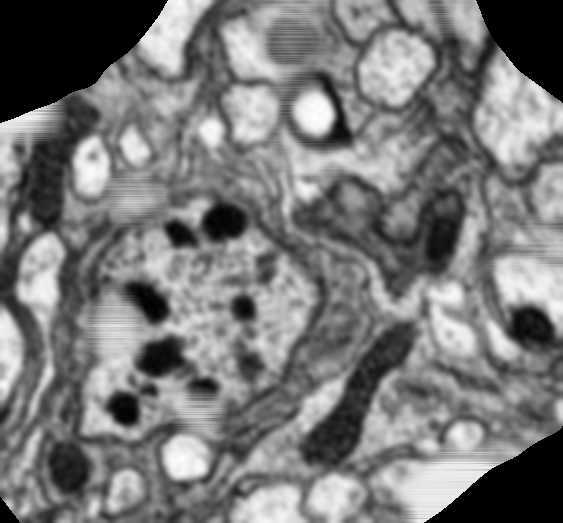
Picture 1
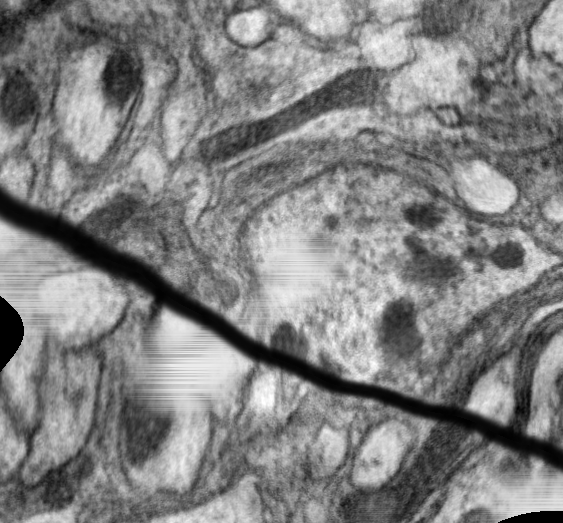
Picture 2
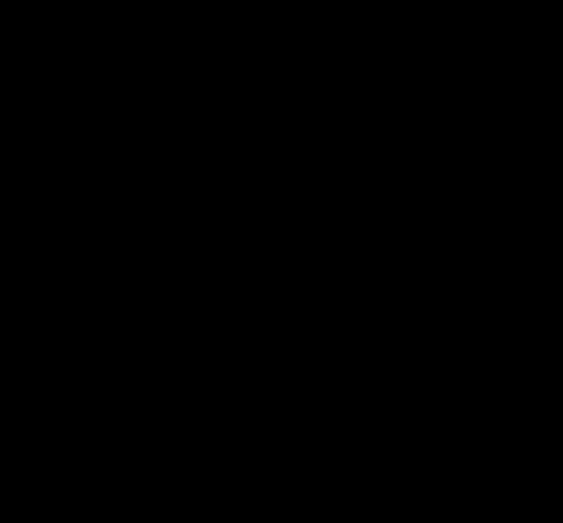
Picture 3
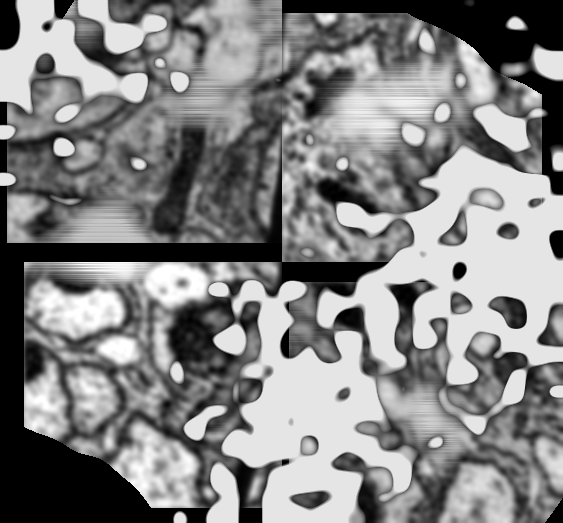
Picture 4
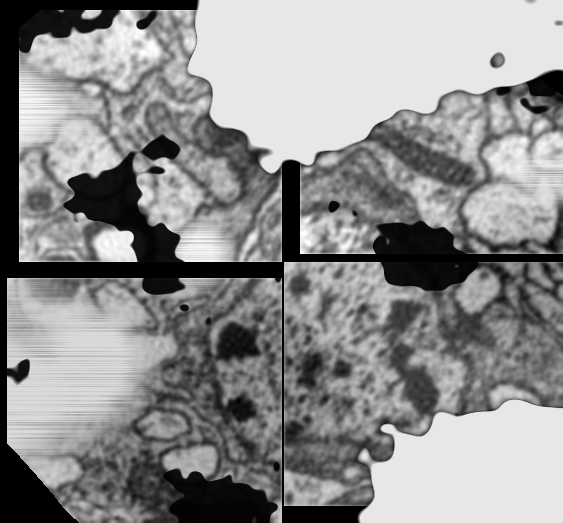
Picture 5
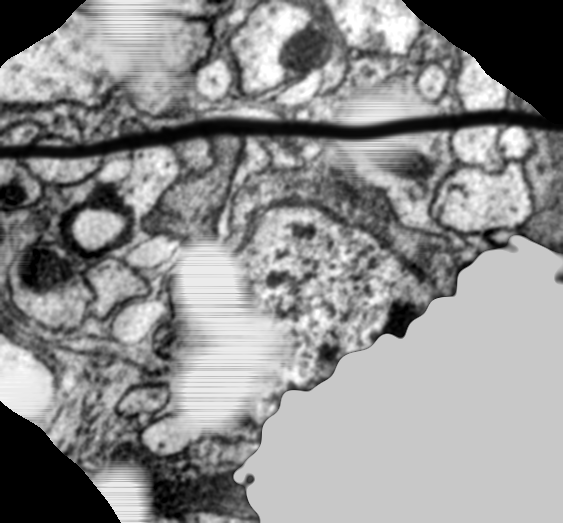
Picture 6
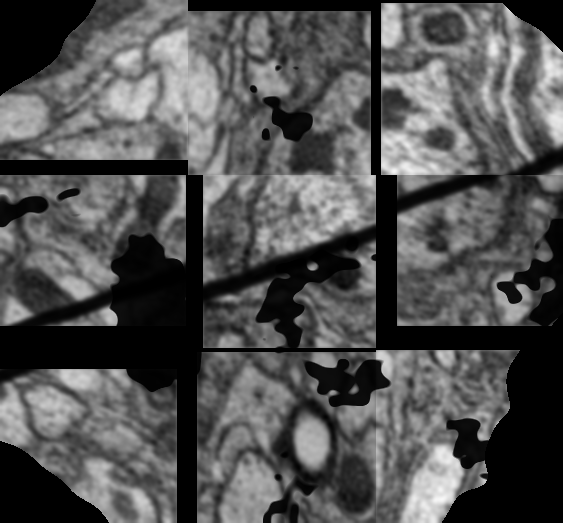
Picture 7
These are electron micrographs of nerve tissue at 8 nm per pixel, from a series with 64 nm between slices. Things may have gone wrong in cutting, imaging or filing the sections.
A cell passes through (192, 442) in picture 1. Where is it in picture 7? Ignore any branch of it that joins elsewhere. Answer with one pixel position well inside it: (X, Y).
(268, 82)

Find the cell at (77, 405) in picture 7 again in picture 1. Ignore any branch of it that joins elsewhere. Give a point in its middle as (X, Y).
(550, 196)

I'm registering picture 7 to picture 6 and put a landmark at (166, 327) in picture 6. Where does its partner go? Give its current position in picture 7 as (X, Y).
(406, 306)

